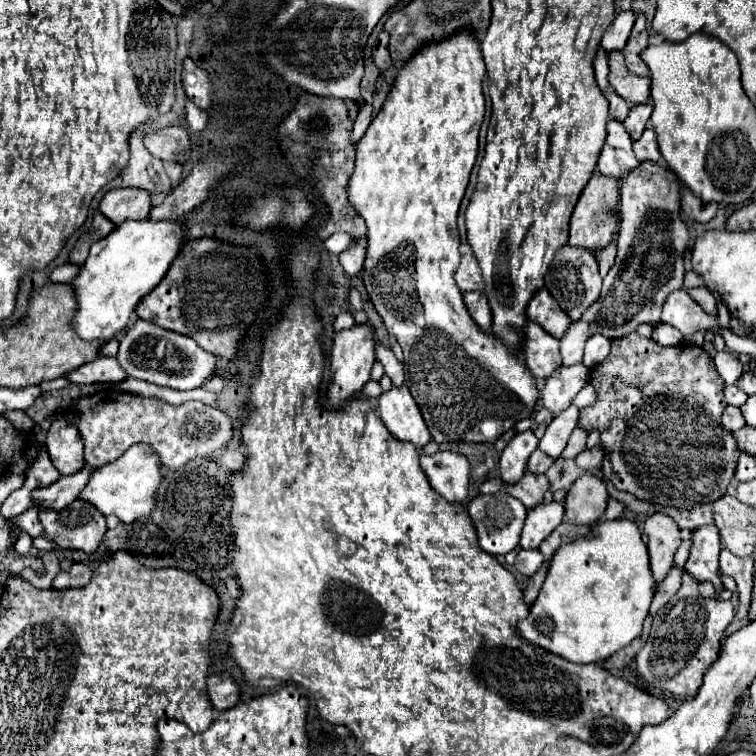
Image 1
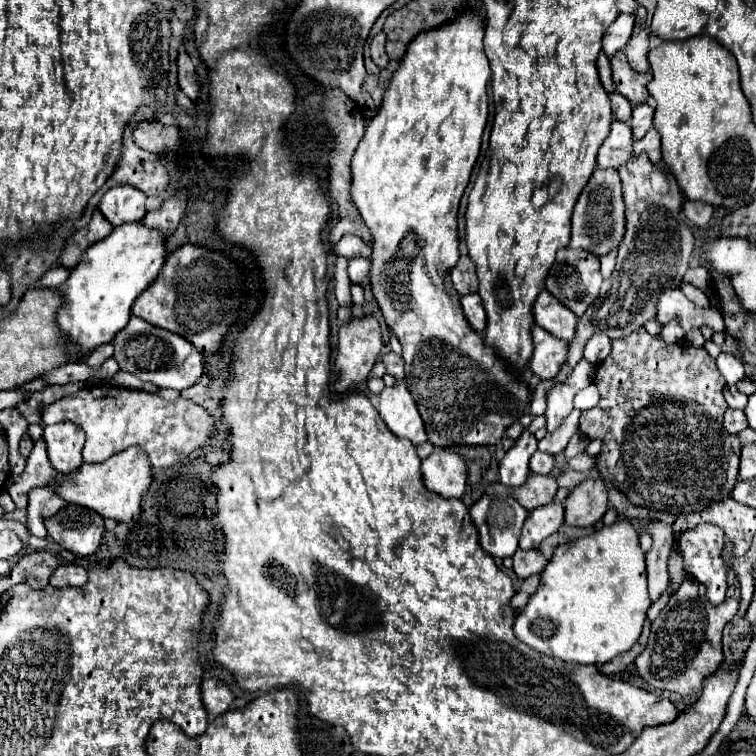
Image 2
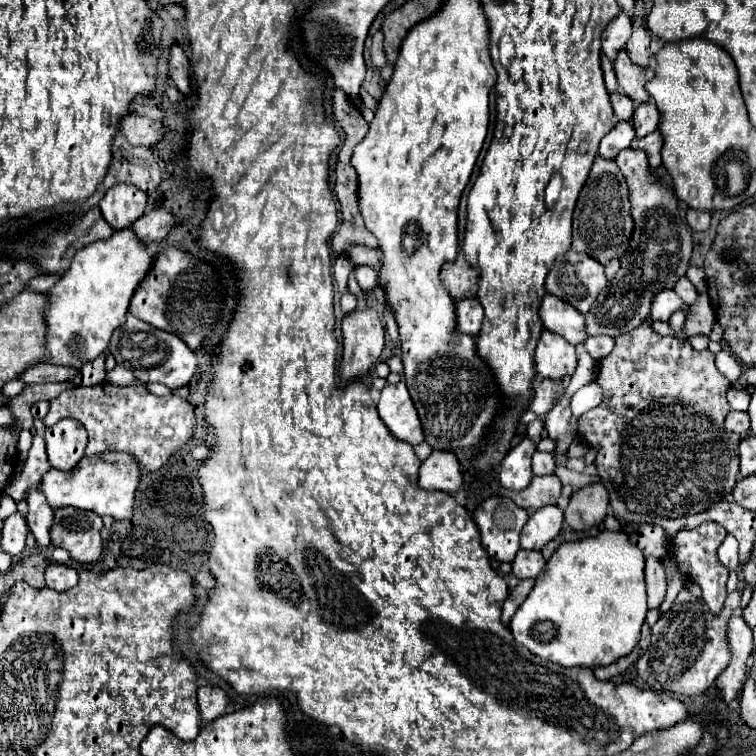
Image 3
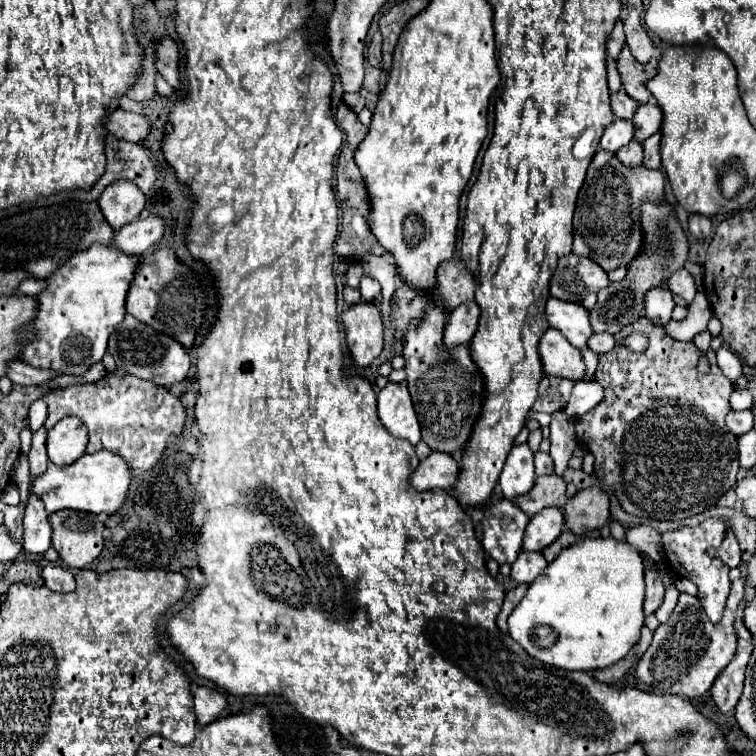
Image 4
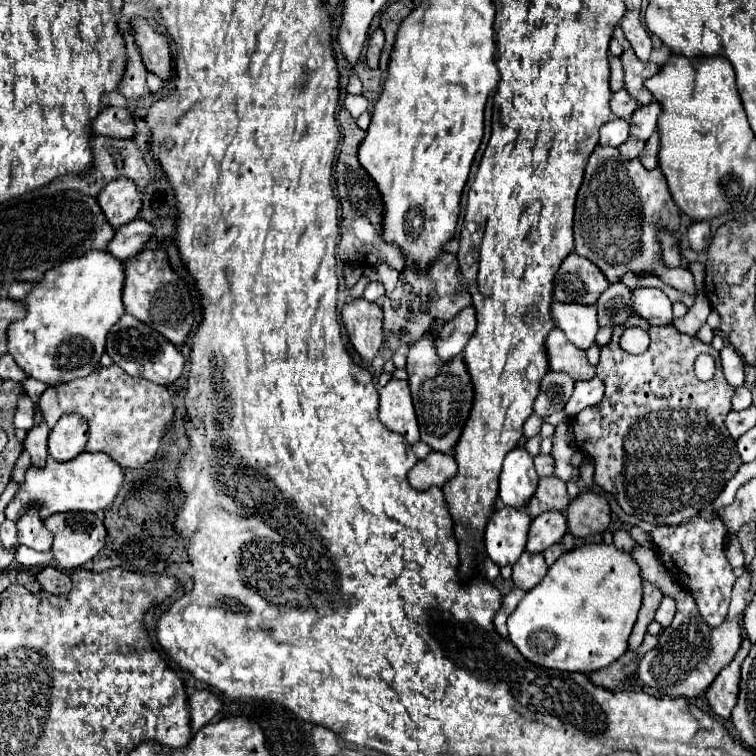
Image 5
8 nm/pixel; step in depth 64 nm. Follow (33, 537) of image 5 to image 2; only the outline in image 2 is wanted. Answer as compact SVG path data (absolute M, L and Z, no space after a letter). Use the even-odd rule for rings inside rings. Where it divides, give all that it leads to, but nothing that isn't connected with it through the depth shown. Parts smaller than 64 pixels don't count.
M34 488L30 492L30 502L28 502L28 532L38 536L38 538L46 538L46 526L44 526L44 518L54 516L60 508L64 508L68 502L58 496L56 488Z

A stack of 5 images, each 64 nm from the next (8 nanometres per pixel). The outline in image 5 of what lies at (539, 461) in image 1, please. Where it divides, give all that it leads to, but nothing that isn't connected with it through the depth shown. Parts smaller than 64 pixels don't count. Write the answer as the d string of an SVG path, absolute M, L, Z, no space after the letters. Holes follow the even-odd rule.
M538 454L534 458L534 466L538 476L552 476L554 474L554 460L550 454Z

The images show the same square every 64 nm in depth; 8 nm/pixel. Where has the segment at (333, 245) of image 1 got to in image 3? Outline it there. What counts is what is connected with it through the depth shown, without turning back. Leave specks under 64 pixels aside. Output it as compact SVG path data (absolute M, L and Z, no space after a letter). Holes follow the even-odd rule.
M350 244L346 248L346 254L354 264L370 264L376 272L380 270L380 254L378 254L378 250L370 248L366 244Z

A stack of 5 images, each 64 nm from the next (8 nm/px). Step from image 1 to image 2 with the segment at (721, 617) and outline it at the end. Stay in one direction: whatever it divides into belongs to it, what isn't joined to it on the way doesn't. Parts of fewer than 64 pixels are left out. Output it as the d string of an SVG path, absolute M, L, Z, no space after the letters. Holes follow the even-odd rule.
M686 576L668 606L652 622L652 632L644 652L636 658L638 674L658 690L680 696L698 694L702 680L712 674L722 662L722 630L738 612L738 600L726 598L722 604L712 604L696 594L696 580Z

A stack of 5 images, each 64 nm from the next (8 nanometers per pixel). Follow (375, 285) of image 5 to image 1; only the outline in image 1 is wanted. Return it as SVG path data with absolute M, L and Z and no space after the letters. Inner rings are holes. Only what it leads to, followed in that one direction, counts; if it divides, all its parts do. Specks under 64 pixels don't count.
M352 244L352 246L348 246L344 252L338 254L340 266L344 268L344 272L346 272L348 276L358 276L358 274L362 272L364 252L366 252L366 248L364 248L362 244Z

